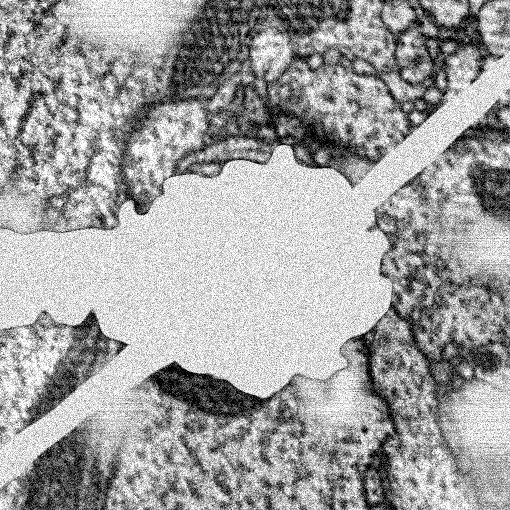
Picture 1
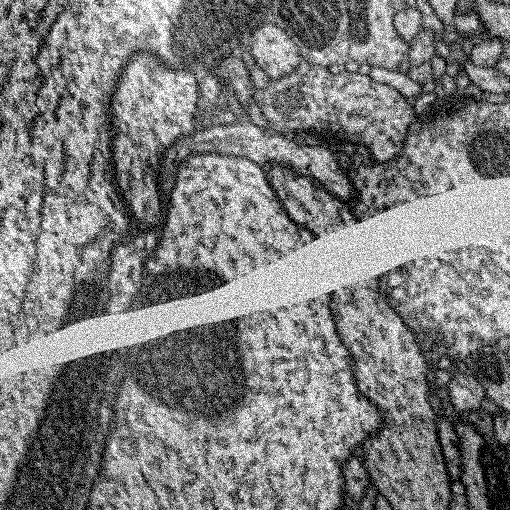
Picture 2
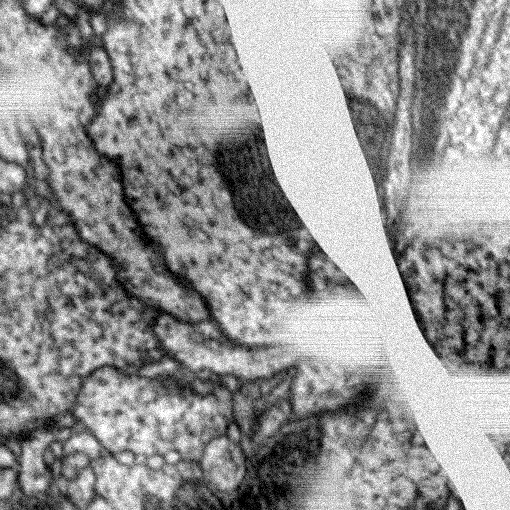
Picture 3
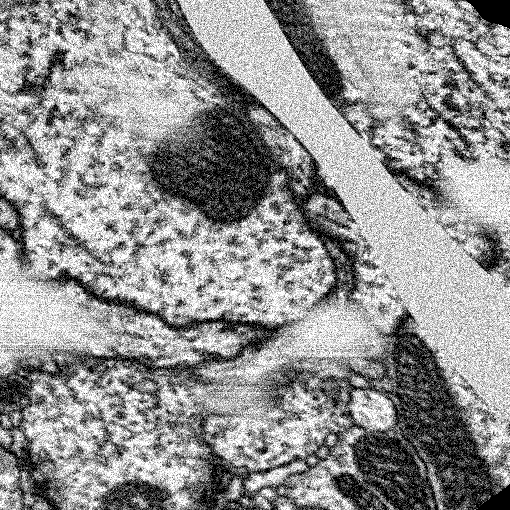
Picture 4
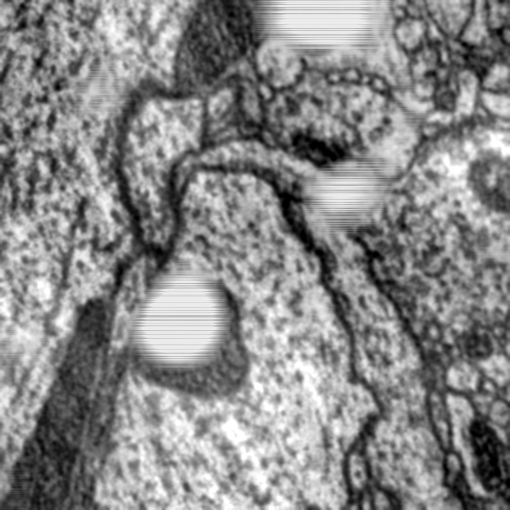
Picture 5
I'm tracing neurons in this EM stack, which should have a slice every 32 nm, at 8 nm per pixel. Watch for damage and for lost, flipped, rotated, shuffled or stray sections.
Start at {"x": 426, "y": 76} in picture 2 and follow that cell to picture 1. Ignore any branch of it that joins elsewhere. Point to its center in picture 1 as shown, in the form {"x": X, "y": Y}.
{"x": 417, "y": 72}

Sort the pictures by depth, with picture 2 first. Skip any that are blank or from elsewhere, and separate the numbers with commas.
2, 4, 5, 3, 1

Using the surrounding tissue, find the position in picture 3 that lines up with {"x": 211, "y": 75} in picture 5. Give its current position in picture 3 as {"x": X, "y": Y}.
{"x": 285, "y": 445}

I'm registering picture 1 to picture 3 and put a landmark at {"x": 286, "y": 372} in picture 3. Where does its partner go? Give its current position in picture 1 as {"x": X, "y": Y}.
{"x": 211, "y": 137}

